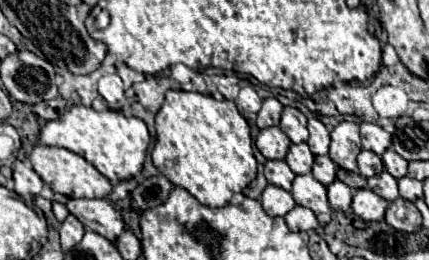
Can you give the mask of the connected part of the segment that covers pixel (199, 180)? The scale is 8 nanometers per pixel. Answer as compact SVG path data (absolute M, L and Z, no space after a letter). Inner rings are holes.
M166 93L164 105L156 113L156 143L152 149L152 163L172 185L184 187L206 207L222 207L230 203L234 193L242 191L256 179L256 159L252 155L252 139L246 119L240 115L234 101L216 101L214 97L202 93Z

